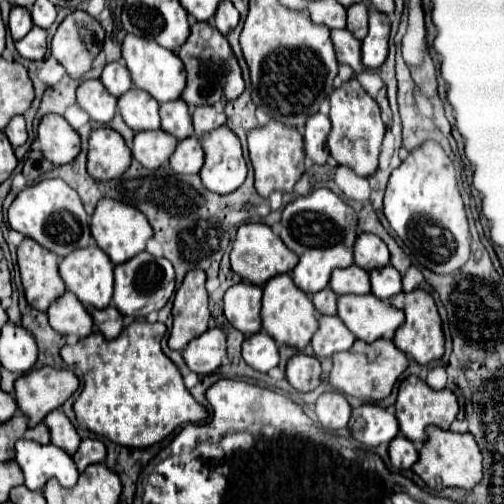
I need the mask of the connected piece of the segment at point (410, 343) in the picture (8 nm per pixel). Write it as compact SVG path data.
M414 289L410 293L398 293L396 297L390 299L390 303L398 309L402 309L406 313L406 321L396 329L394 335L394 345L404 351L408 357L412 357L414 361L418 361L420 365L426 365L434 359L440 359L444 355L444 333L442 333L442 321L434 303L434 297L424 291L424 289Z

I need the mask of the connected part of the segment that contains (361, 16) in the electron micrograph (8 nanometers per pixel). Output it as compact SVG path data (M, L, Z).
M356 3L348 7L348 23L346 29L354 33L356 39L364 39L368 33L368 9L364 3Z

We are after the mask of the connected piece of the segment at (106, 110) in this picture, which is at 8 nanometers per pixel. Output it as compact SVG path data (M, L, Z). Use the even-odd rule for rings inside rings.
M86 79L76 89L78 105L96 123L110 123L116 113L116 97L112 97L100 79Z

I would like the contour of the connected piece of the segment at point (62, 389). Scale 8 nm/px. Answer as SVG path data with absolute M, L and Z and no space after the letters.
M42 367L20 375L14 383L14 395L28 423L38 425L50 411L62 407L62 403L76 393L78 385L80 381L72 371Z

